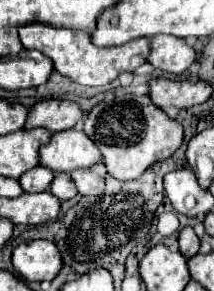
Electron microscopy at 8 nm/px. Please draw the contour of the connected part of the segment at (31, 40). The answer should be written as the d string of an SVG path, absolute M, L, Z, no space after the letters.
M29 23L19 27L19 39L25 49L41 51L53 61L53 69L79 85L109 85L123 71L135 71L145 63L149 39L133 39L119 47L95 47L89 39L89 33L71 31L71 29L53 29L43 23Z

